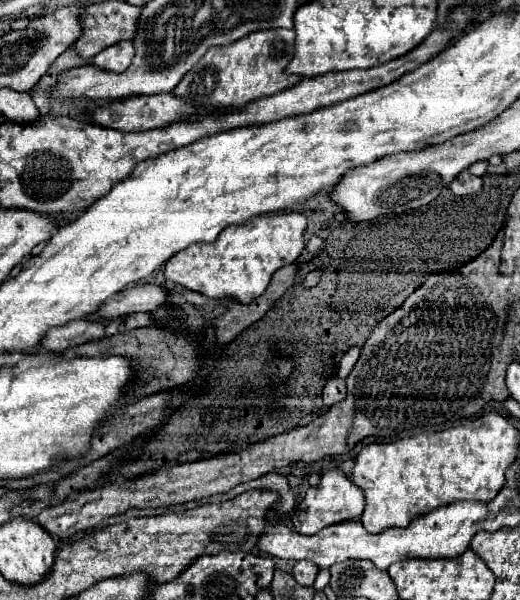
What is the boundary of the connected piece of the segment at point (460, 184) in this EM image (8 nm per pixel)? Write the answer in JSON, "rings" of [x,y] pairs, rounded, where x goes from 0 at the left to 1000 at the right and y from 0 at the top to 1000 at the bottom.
{"rings":[[[892,282],[869,305],[865,305],[865,315],[873,318],[873,325],[904,325],[904,322],[915,322],[919,315],[927,312],[927,298],[908,292],[900,282]]]}

